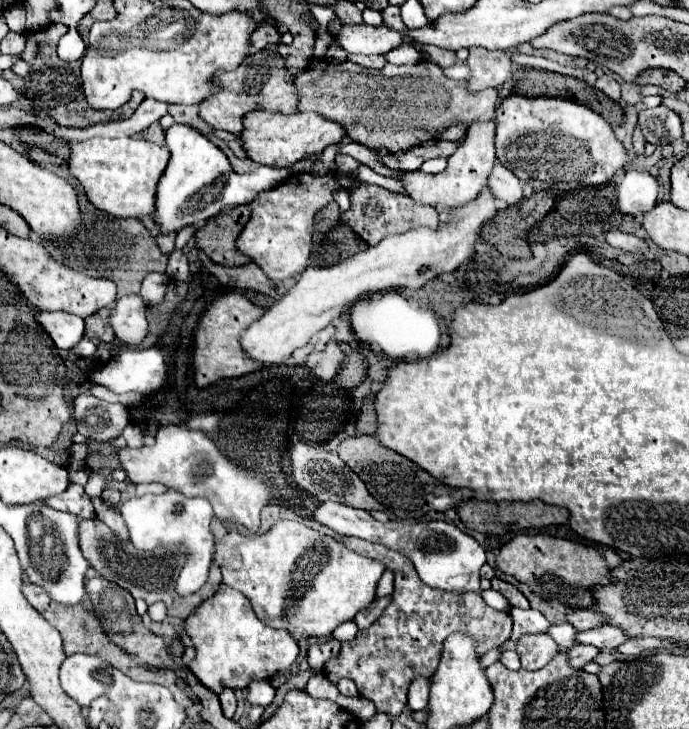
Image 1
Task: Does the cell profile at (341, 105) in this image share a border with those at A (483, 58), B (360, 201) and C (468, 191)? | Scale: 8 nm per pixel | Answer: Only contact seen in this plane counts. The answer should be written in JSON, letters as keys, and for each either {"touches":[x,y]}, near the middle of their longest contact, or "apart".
{"A":{"touches":[479,90]},"B":"apart","C":{"touches":[482,120]}}

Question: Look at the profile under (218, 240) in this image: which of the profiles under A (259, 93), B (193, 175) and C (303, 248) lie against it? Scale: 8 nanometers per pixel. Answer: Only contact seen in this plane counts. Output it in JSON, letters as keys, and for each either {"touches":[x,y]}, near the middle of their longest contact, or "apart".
{"A":"apart","B":{"touches":[223,211]},"C":{"touches":[239,235]}}

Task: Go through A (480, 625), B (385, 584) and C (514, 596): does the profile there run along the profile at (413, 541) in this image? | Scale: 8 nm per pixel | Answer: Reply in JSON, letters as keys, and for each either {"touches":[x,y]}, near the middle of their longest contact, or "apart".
{"A":{"touches":[447,590]},"B":"apart","C":{"touches":[503,595]}}

